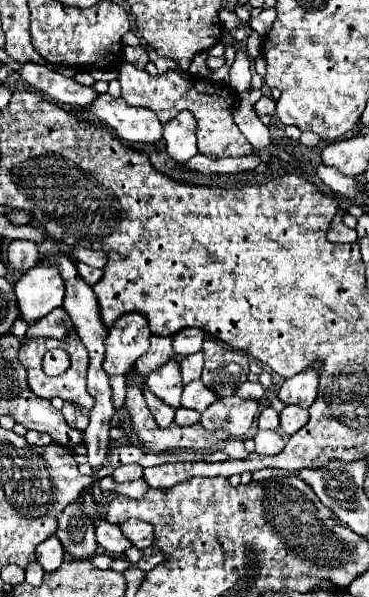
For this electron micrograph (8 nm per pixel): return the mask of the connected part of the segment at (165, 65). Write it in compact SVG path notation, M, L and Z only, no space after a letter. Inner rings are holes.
M149 45L146 46L145 49L147 50L151 61L155 64L159 75L172 70L173 68L175 69L175 62L173 60L159 56Z

